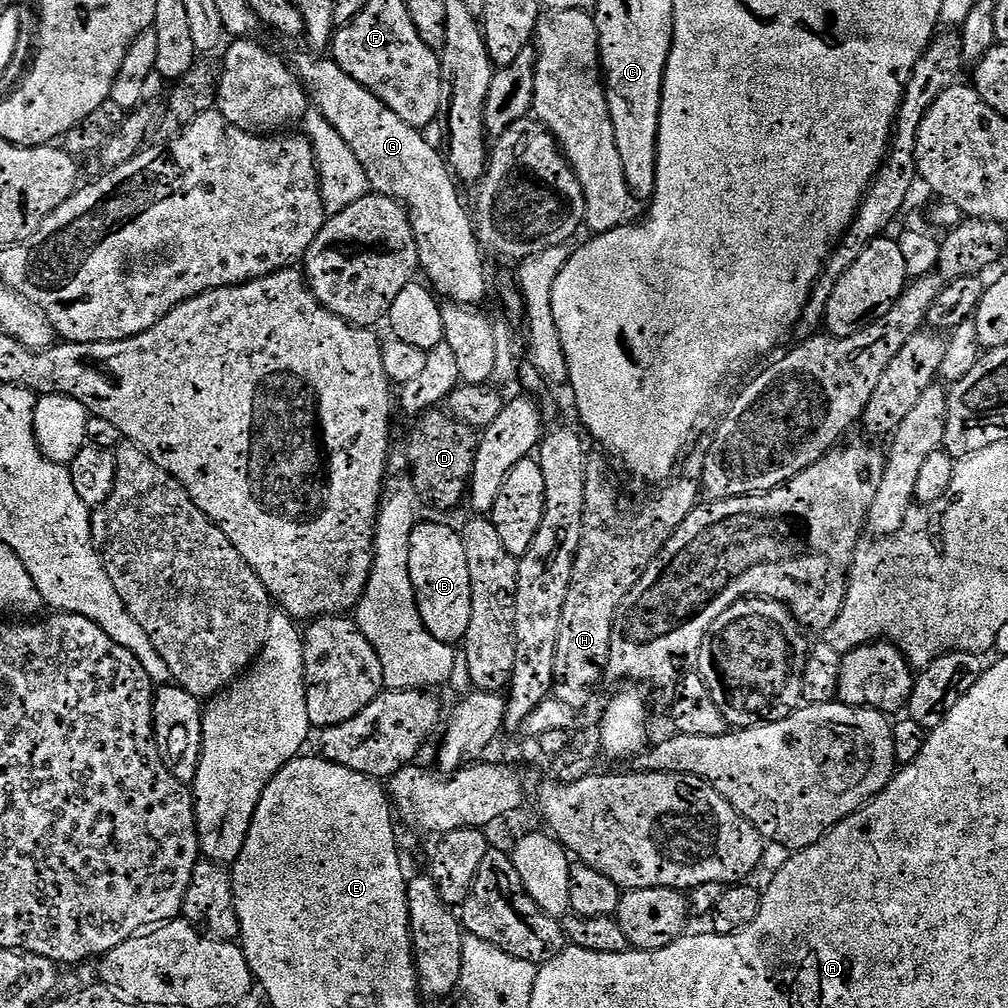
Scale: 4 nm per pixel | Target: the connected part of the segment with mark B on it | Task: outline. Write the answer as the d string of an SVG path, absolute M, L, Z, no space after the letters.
M419 521L411 530L410 574L412 587L417 595L420 617L430 634L447 644L461 643L470 628L470 618L473 617L473 587L470 586L470 568L463 535L446 524Z

